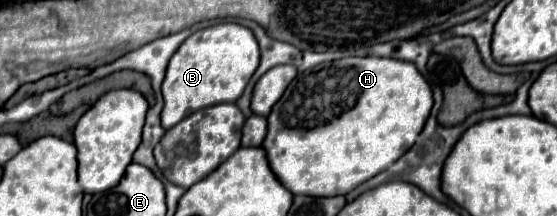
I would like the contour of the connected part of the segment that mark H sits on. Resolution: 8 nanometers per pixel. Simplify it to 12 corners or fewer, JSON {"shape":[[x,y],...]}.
{"shape":[[408,61],[298,73],[262,147],[294,195],[346,195],[414,145]]}

